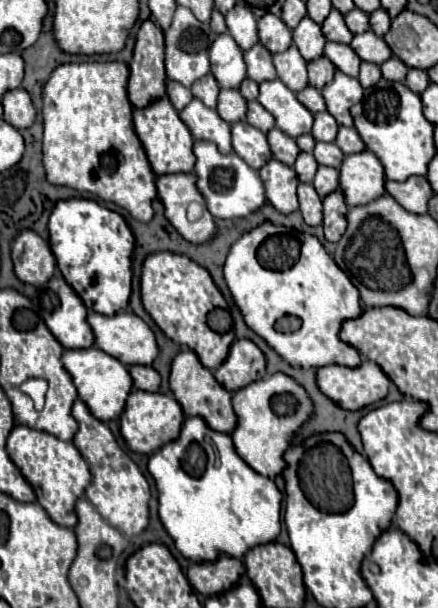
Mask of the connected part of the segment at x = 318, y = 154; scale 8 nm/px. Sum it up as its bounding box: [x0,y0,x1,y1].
[314,142,344,168]

